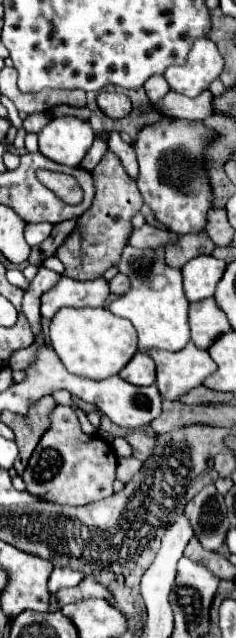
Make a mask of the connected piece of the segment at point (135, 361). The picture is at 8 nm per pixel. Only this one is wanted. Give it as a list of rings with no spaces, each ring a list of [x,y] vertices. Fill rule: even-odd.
[[[137,352],[129,360],[129,364],[119,372],[119,376],[135,386],[151,386],[155,382],[155,364],[147,354]]]

